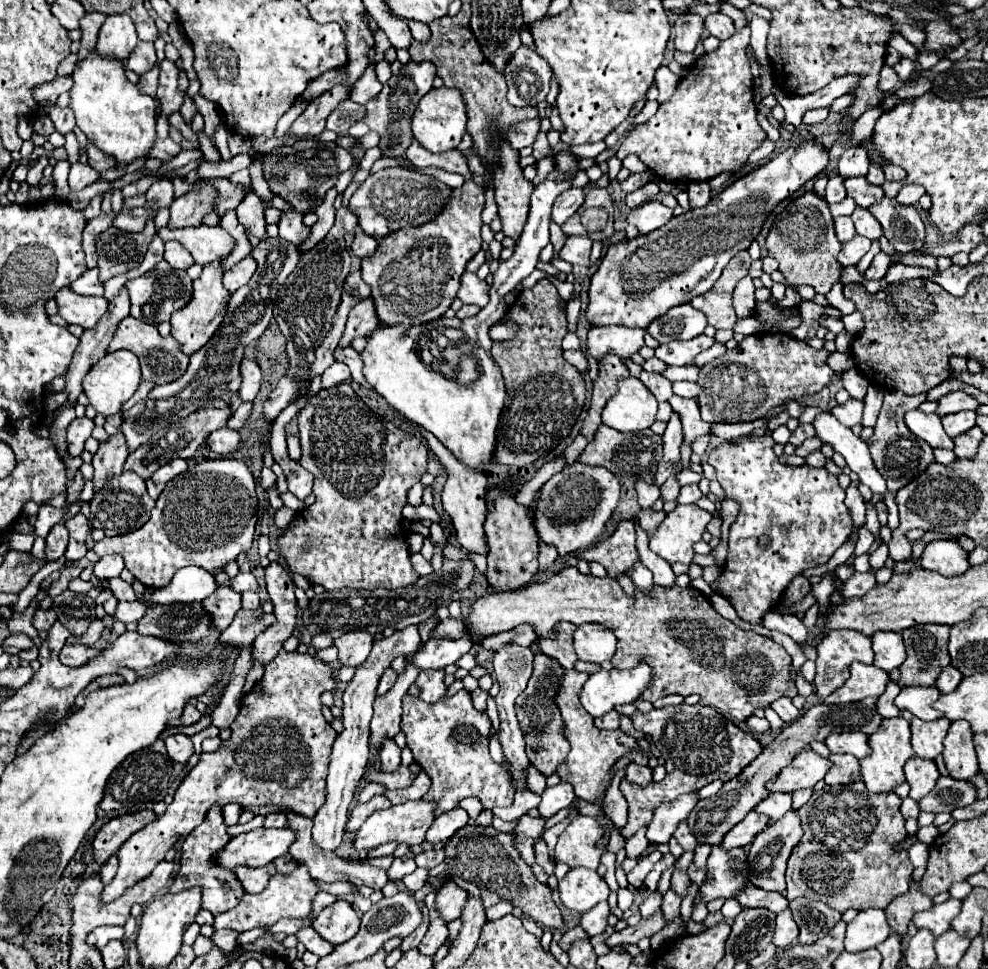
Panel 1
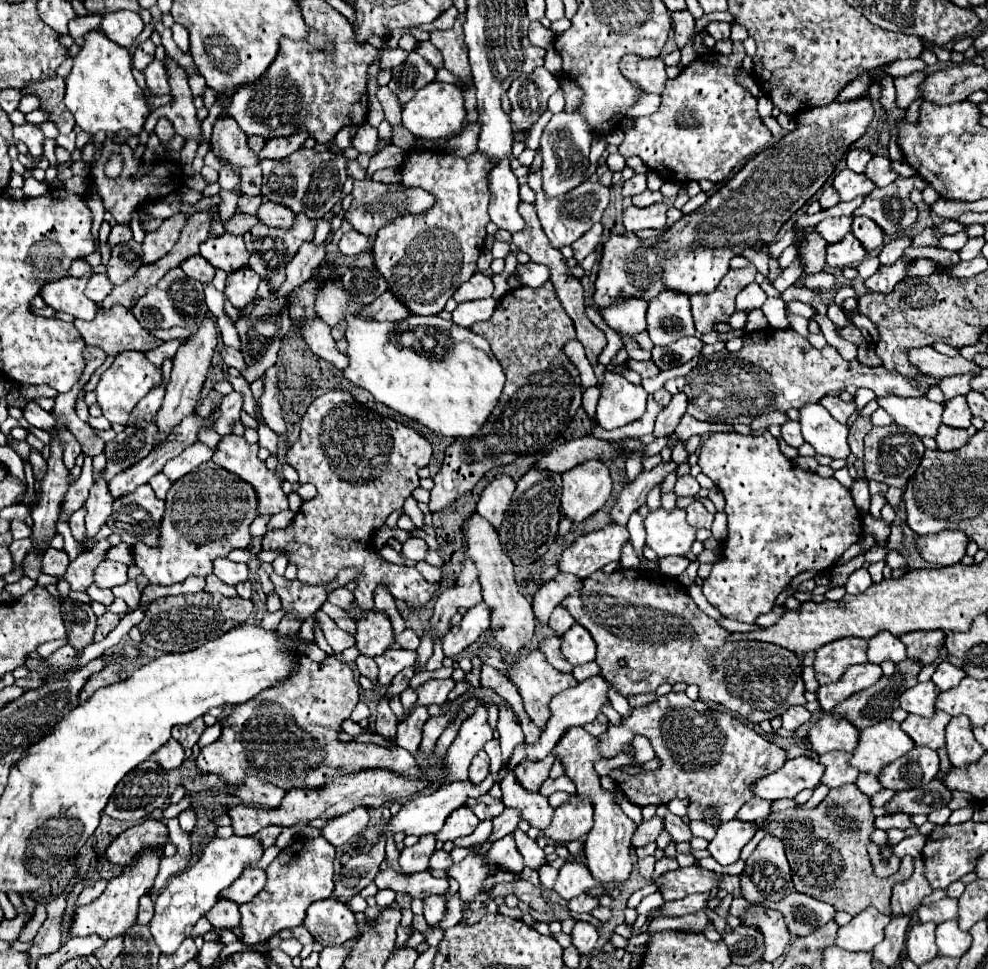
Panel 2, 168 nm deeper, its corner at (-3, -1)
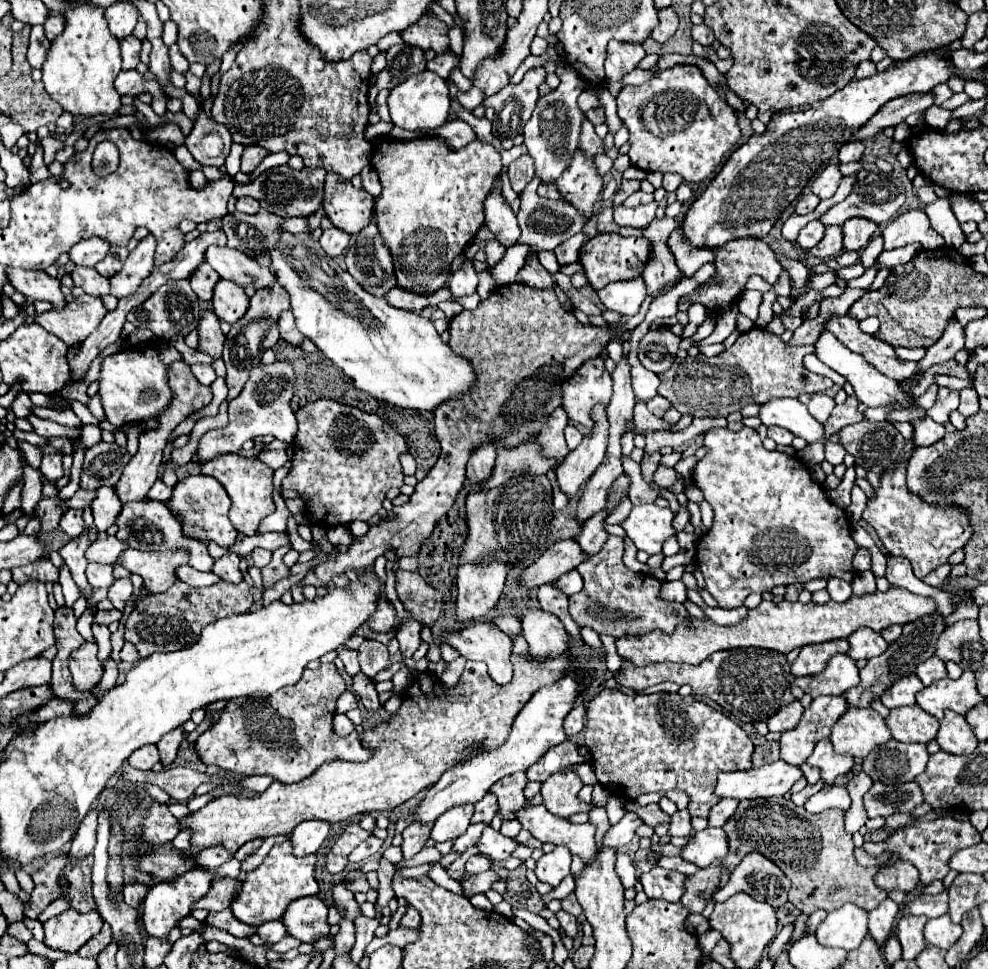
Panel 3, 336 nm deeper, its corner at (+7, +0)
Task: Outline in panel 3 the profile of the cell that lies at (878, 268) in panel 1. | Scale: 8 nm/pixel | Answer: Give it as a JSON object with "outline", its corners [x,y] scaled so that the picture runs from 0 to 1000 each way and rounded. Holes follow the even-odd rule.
{"outline":[[[920,217],[908,223],[892,239],[894,258],[906,258],[924,250],[932,250],[936,258],[948,258],[956,252],[954,244],[946,239],[940,231],[940,225],[934,217]]]}

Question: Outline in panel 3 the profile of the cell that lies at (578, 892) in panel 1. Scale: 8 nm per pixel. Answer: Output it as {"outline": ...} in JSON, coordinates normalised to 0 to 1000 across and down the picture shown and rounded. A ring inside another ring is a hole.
{"outline":[[[564,873],[558,881],[550,881],[550,885],[544,888],[541,902],[546,910],[552,910],[564,916],[568,908],[578,902],[576,892],[578,892],[578,879],[572,873]]]}

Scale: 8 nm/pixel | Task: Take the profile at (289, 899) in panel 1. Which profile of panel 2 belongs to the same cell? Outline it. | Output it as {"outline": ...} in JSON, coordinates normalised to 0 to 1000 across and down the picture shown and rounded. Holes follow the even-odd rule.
{"outline":[[[303,864],[295,872],[284,876],[278,889],[268,897],[270,911],[266,920],[262,920],[256,930],[242,936],[246,973],[260,975],[280,965],[284,959],[305,955],[311,936],[323,928],[331,928],[337,922],[337,884],[339,874],[333,872],[327,864]]]}

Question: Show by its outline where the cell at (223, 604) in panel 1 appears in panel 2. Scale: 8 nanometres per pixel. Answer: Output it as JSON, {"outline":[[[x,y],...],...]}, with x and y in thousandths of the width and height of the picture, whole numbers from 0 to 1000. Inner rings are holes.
{"outline":[[[210,593],[207,602],[210,602],[207,610],[212,610],[212,612],[224,612],[228,616],[238,616],[240,614],[238,606],[232,606],[230,602],[224,602],[224,598],[220,598],[218,593]]]}

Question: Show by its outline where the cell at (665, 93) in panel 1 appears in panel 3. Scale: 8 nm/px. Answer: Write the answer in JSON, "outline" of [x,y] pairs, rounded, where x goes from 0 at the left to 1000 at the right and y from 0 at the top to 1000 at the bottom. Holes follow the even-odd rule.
{"outline":[[[616,43],[612,74],[614,74],[614,91],[622,101],[631,93],[631,87],[629,87],[631,78],[643,72],[651,60],[653,60],[653,52],[649,45]]]}

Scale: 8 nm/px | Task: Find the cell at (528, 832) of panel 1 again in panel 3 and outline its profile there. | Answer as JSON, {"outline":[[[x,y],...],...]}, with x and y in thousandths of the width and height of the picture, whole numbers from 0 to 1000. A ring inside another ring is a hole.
{"outline":[[[479,881],[473,888],[473,902],[485,902],[485,900],[493,900],[497,898],[499,890],[491,883],[491,881]]]}

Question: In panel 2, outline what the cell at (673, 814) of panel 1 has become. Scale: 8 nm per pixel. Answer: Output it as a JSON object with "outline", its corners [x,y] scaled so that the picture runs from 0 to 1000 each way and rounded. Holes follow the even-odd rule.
{"outline":[[[669,831],[669,833],[665,833],[665,839],[663,839],[657,847],[651,845],[651,847],[647,849],[645,858],[641,860],[639,874],[651,874],[651,872],[663,868],[665,862],[671,858],[671,843],[673,843],[673,839],[675,839],[675,833]]]}

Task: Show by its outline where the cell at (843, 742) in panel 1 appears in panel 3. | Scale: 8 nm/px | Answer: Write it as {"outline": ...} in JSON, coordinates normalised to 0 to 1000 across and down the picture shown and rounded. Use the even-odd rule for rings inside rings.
{"outline":[[[853,718],[825,720],[813,735],[809,749],[790,760],[790,784],[807,791],[815,786],[831,762],[841,762],[841,751],[855,733],[857,727],[853,724]]]}

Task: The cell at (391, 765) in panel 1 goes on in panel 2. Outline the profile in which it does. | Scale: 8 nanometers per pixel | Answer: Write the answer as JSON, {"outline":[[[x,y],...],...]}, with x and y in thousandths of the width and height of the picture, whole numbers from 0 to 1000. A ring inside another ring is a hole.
{"outline":[[[390,717],[386,719],[386,723],[384,723],[384,728],[382,728],[380,754],[382,754],[386,761],[394,763],[394,765],[398,765],[398,761],[400,761],[400,756],[402,756],[402,740],[400,740],[400,736],[396,734],[394,721],[390,721]]]}

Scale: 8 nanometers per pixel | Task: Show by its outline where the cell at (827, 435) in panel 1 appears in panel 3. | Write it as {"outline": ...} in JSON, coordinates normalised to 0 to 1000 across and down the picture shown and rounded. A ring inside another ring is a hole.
{"outline":[[[788,411],[772,417],[768,431],[774,440],[797,442],[803,450],[813,452],[817,458],[837,454],[833,438],[827,436],[819,427],[817,419],[813,419],[807,411]]]}

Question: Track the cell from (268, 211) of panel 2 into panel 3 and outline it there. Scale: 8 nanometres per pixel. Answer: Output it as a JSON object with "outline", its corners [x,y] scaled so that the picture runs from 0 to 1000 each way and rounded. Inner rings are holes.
{"outline":[[[242,204],[238,213],[240,213],[242,219],[248,219],[248,221],[260,221],[262,215],[264,215],[258,204]]]}

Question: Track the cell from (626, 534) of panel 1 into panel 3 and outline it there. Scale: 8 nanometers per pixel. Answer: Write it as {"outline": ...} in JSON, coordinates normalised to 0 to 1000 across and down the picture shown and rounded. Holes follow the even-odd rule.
{"outline":[[[580,555],[562,559],[558,566],[554,566],[548,572],[548,576],[541,582],[537,582],[529,590],[527,603],[533,607],[541,607],[541,605],[550,605],[554,601],[562,601],[570,592],[582,588],[594,576],[596,576],[596,572]]]}

